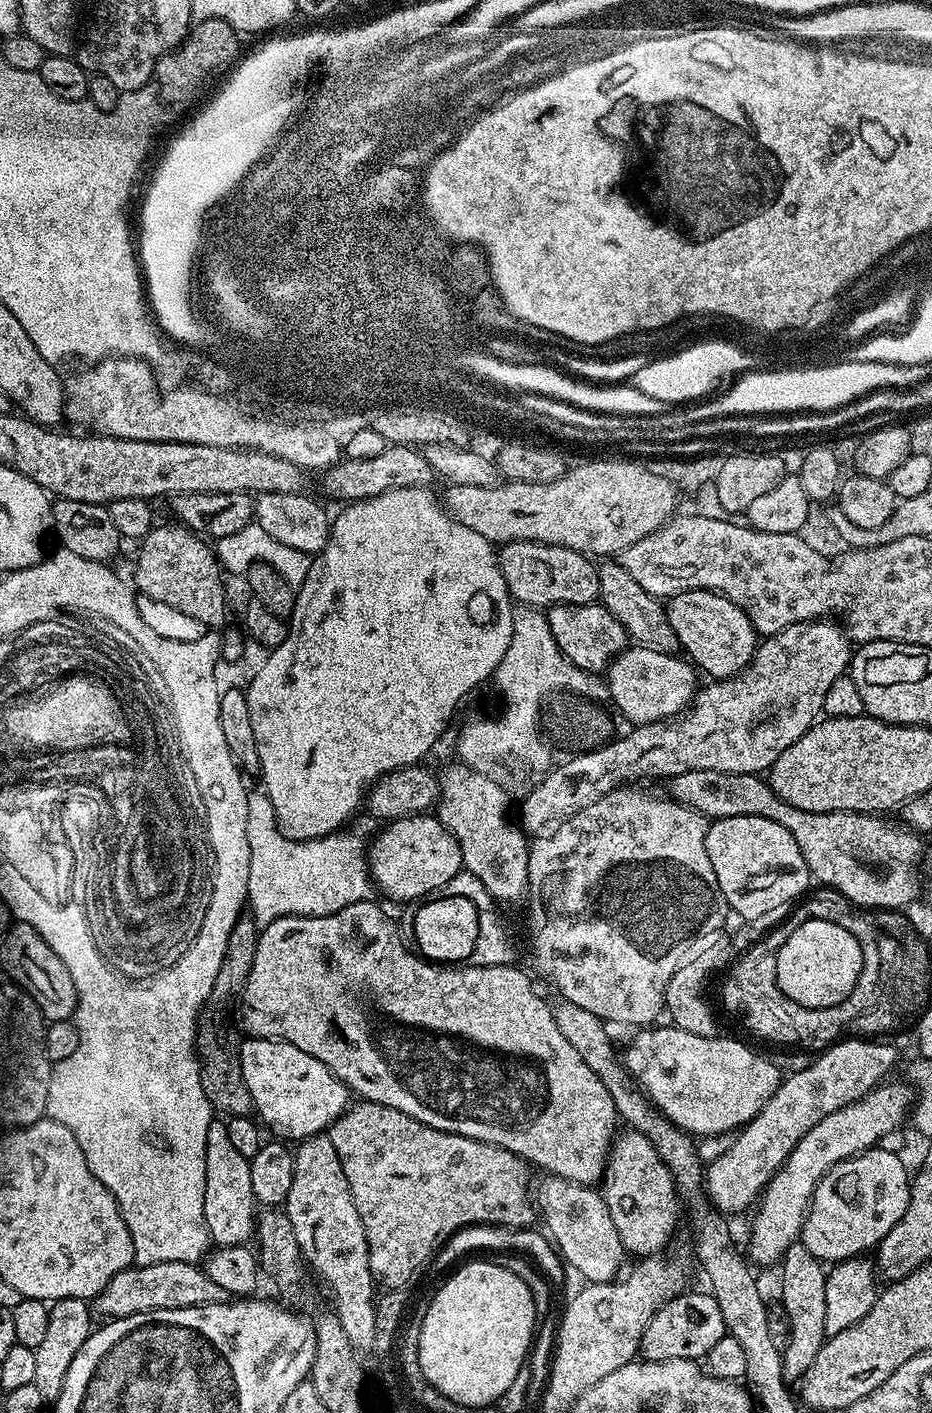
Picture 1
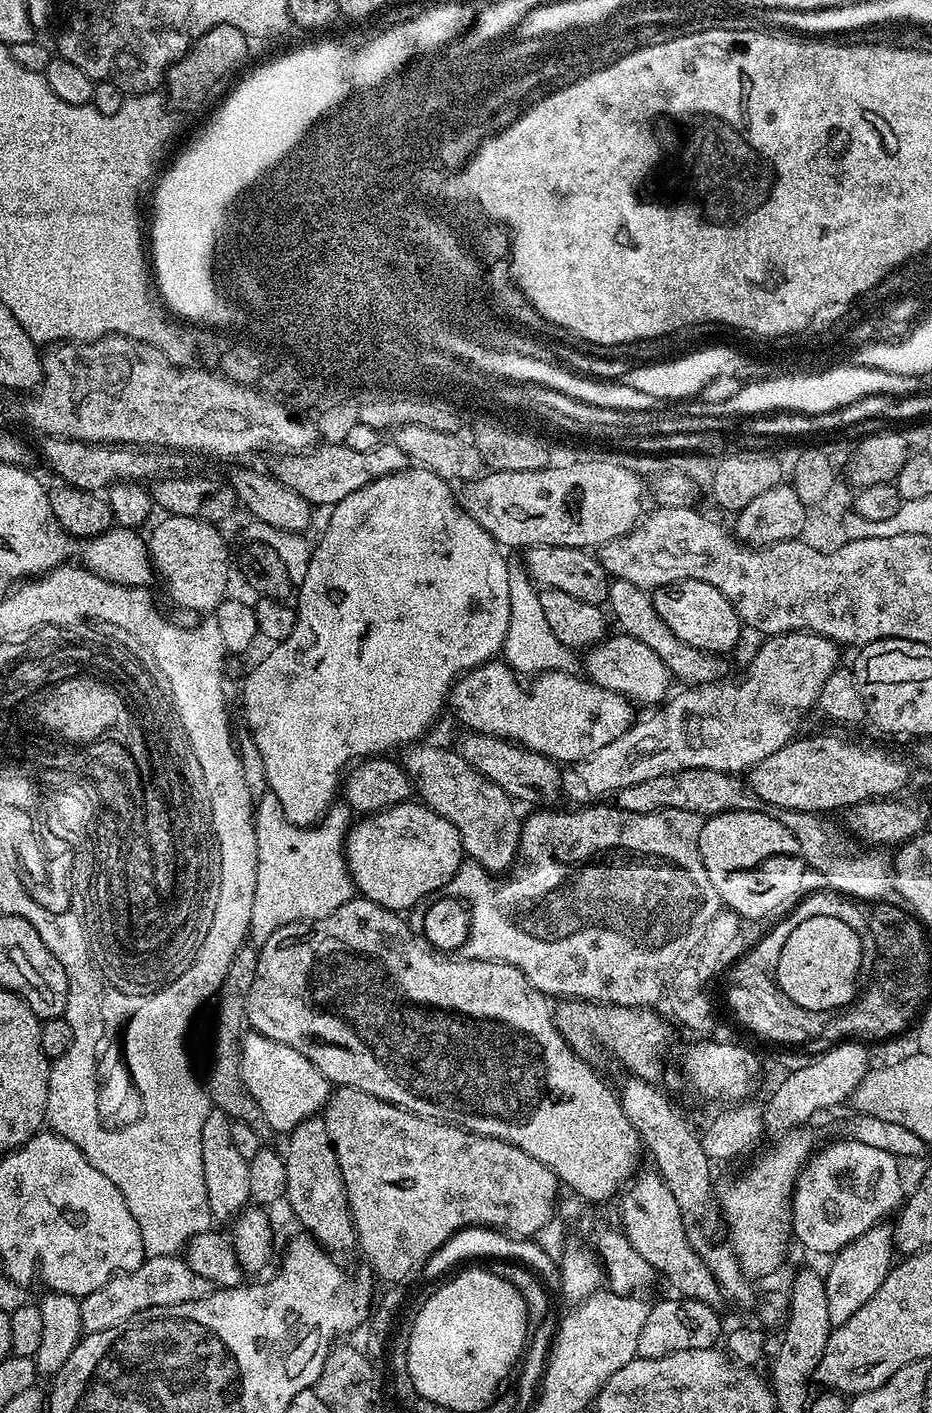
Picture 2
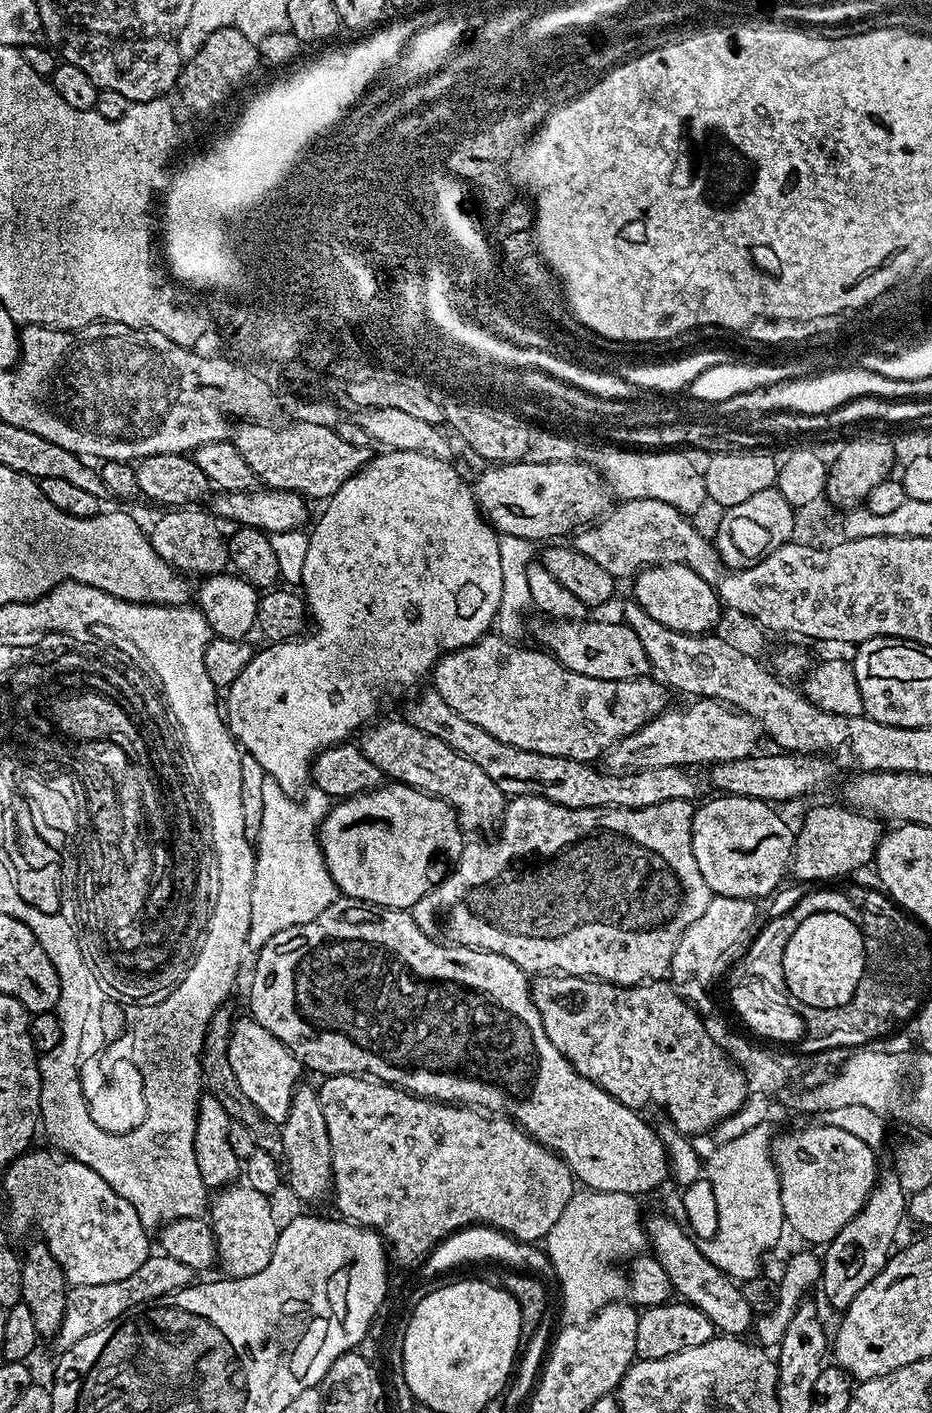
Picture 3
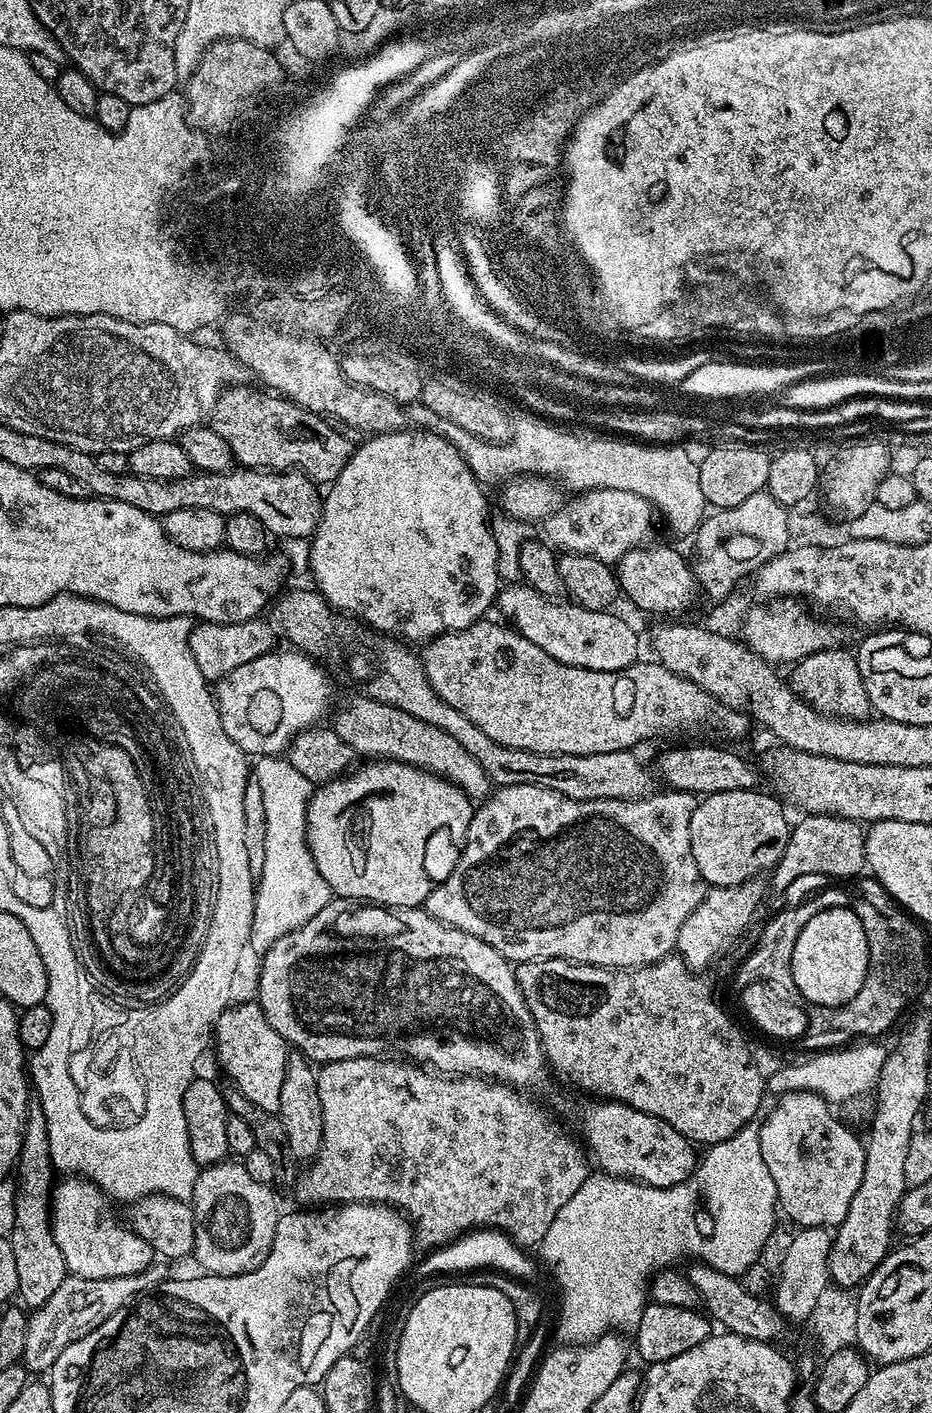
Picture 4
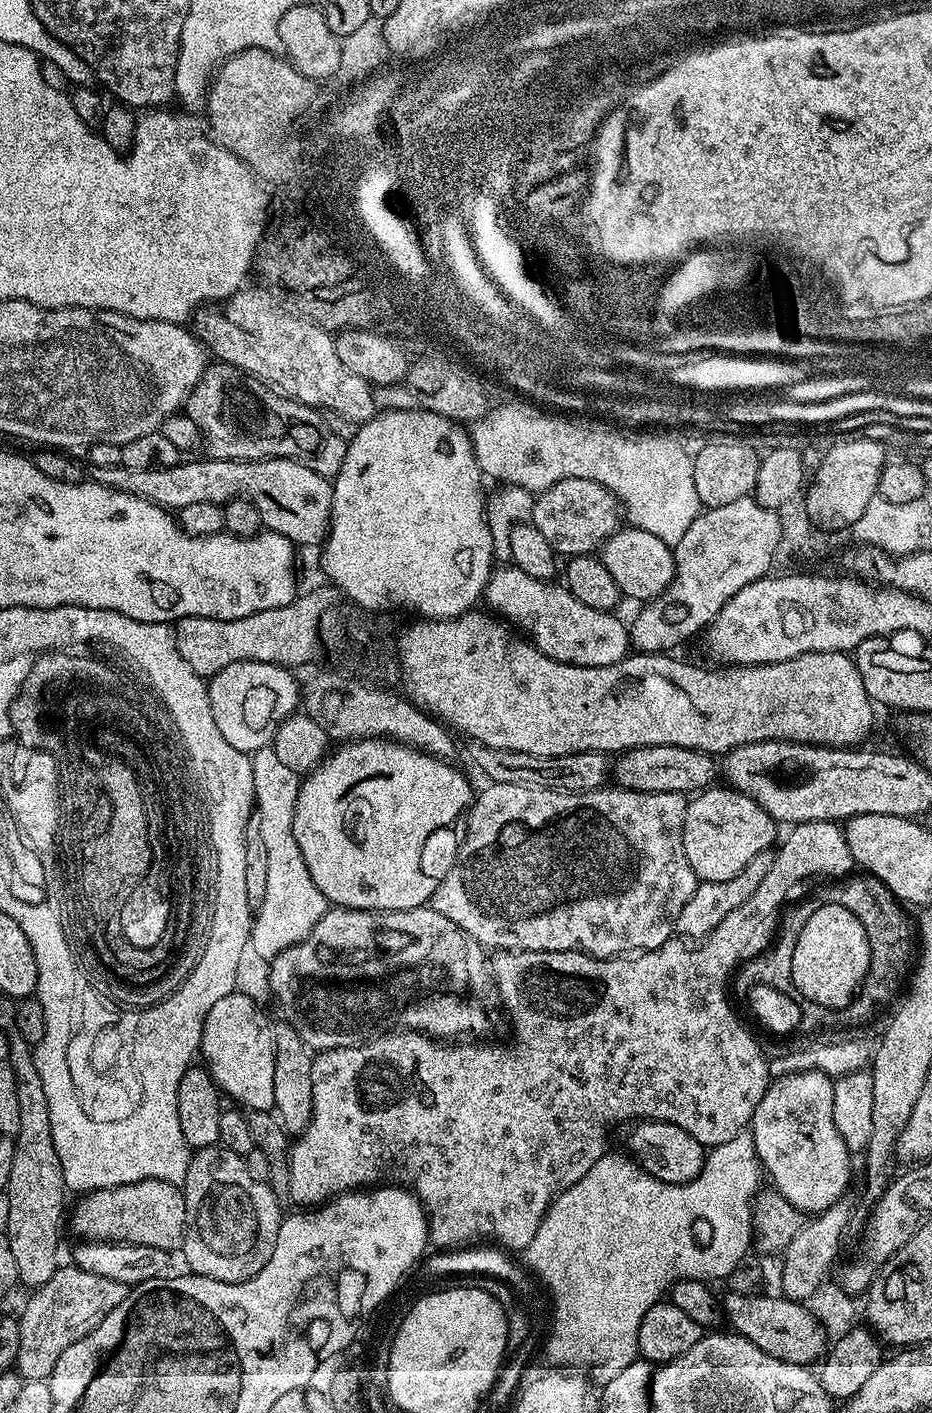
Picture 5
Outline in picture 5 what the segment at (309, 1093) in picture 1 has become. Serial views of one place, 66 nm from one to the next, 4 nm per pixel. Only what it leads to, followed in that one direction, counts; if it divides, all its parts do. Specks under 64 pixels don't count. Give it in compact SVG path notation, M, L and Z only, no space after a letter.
M243 990L226 994L226 998L218 998L214 1006L210 1006L210 1014L206 1014L206 1022L200 1039L199 1055L204 1056L203 1063L212 1081L229 1101L235 1102L241 1109L253 1112L272 1112L276 1107L274 1102L274 1042L270 1020L264 1017L264 1012L247 996Z

